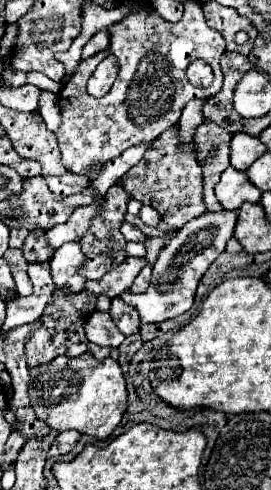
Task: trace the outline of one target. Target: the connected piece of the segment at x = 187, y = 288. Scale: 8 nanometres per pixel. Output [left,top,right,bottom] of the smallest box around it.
[121,210,237,322]

